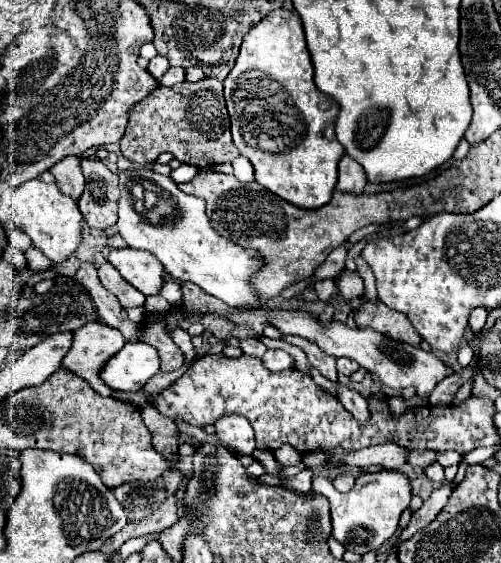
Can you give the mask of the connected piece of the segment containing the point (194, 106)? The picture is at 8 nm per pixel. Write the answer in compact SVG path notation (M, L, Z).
M205 77L197 83L183 81L173 87L159 85L145 101L133 107L129 127L121 139L123 157L145 165L155 163L165 151L173 153L181 163L189 163L199 169L207 169L217 163L231 163L239 157L239 151L231 141L223 83L219 79Z

